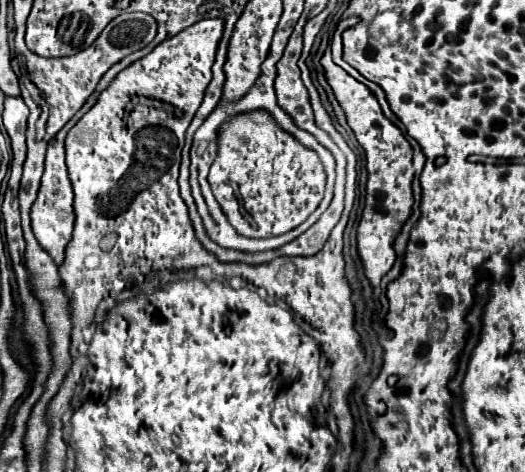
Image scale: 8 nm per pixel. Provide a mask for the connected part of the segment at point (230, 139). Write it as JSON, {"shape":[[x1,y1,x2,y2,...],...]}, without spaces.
{"shape":[[253,109,251,113,239,113,229,121,223,121,217,133,217,157,211,169,221,171,227,181,239,187,243,207,255,223,255,233,247,233,247,221,243,221,243,209,237,209,237,197,233,195,233,203,223,201,219,185,217,201,227,213,229,223,241,235,275,237,287,233,301,225,317,209,325,189,325,169,319,155,313,149,307,149,291,133,281,129,267,111]]}

